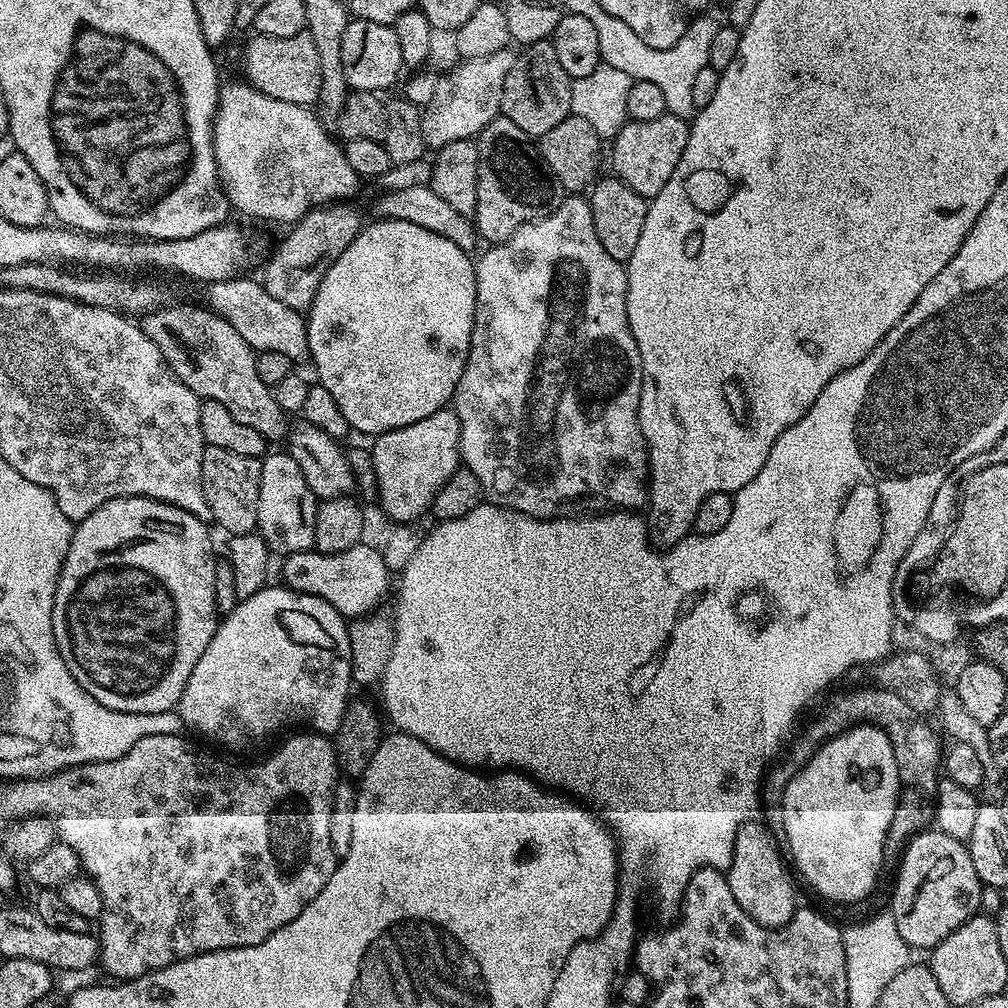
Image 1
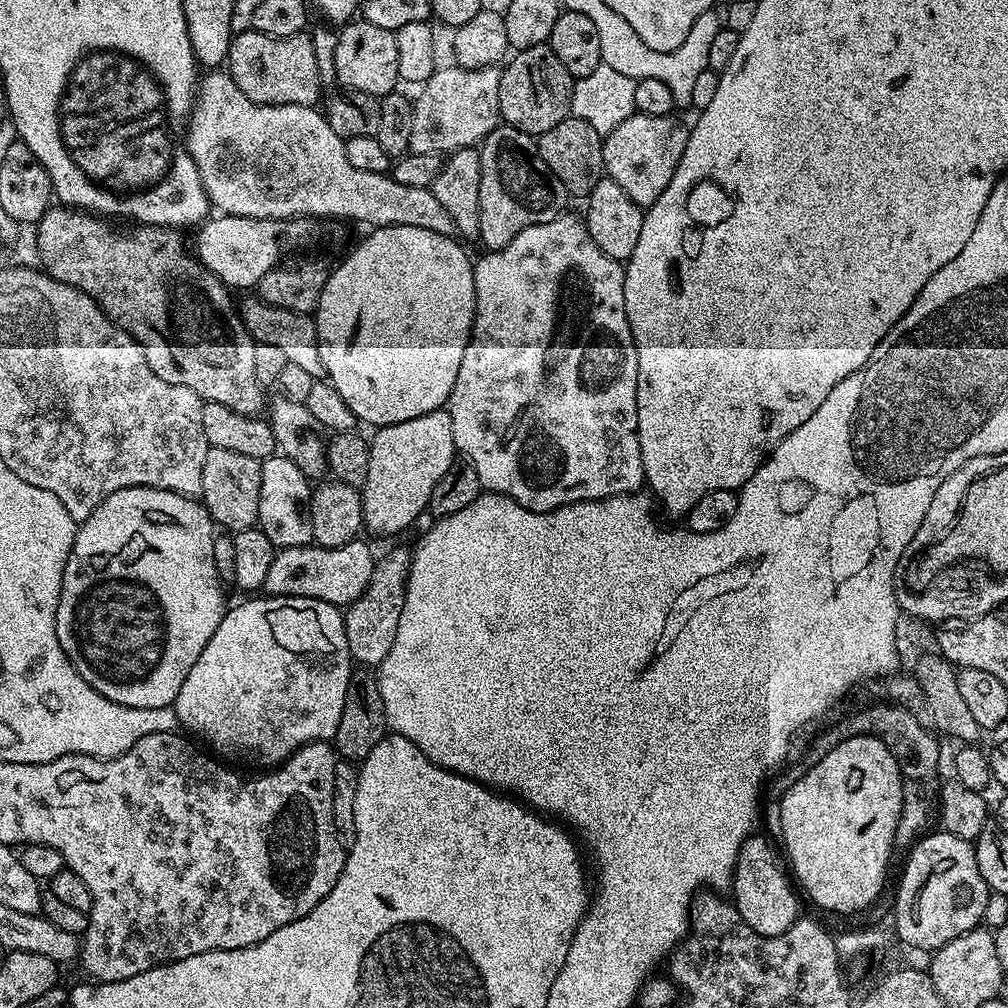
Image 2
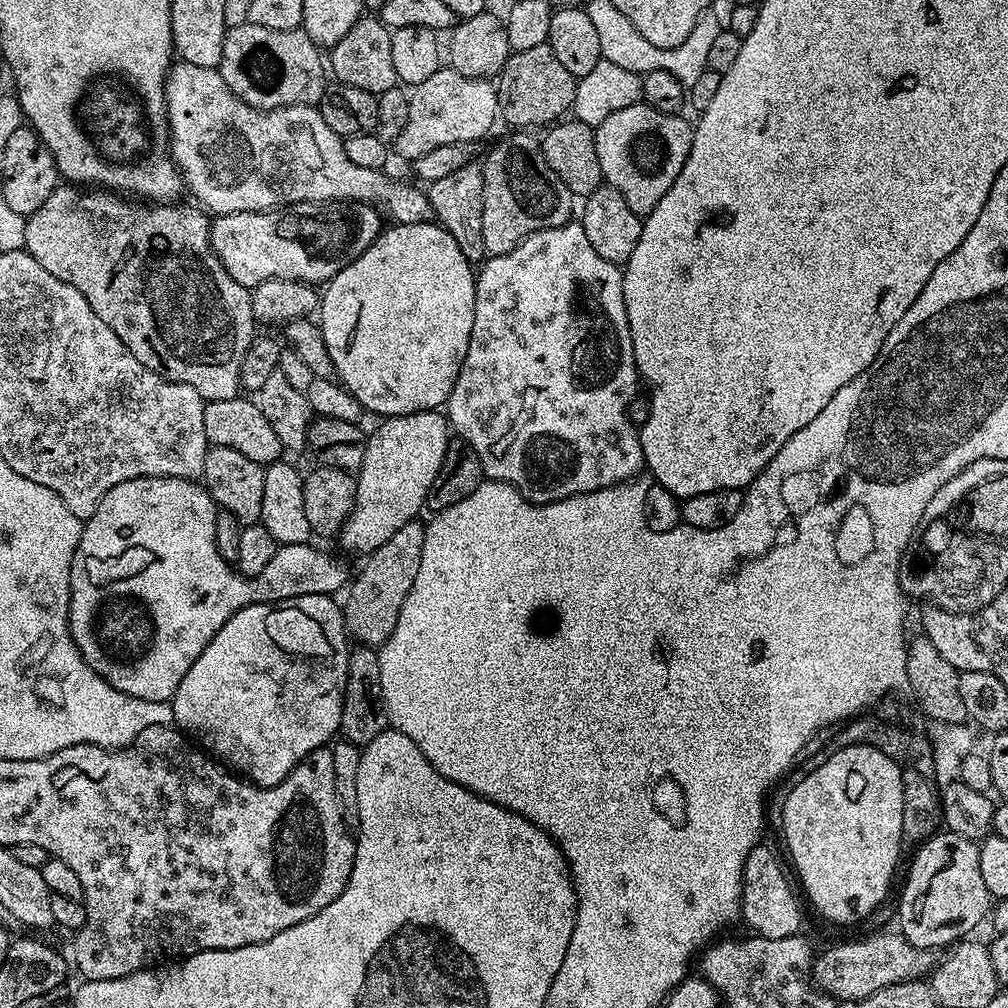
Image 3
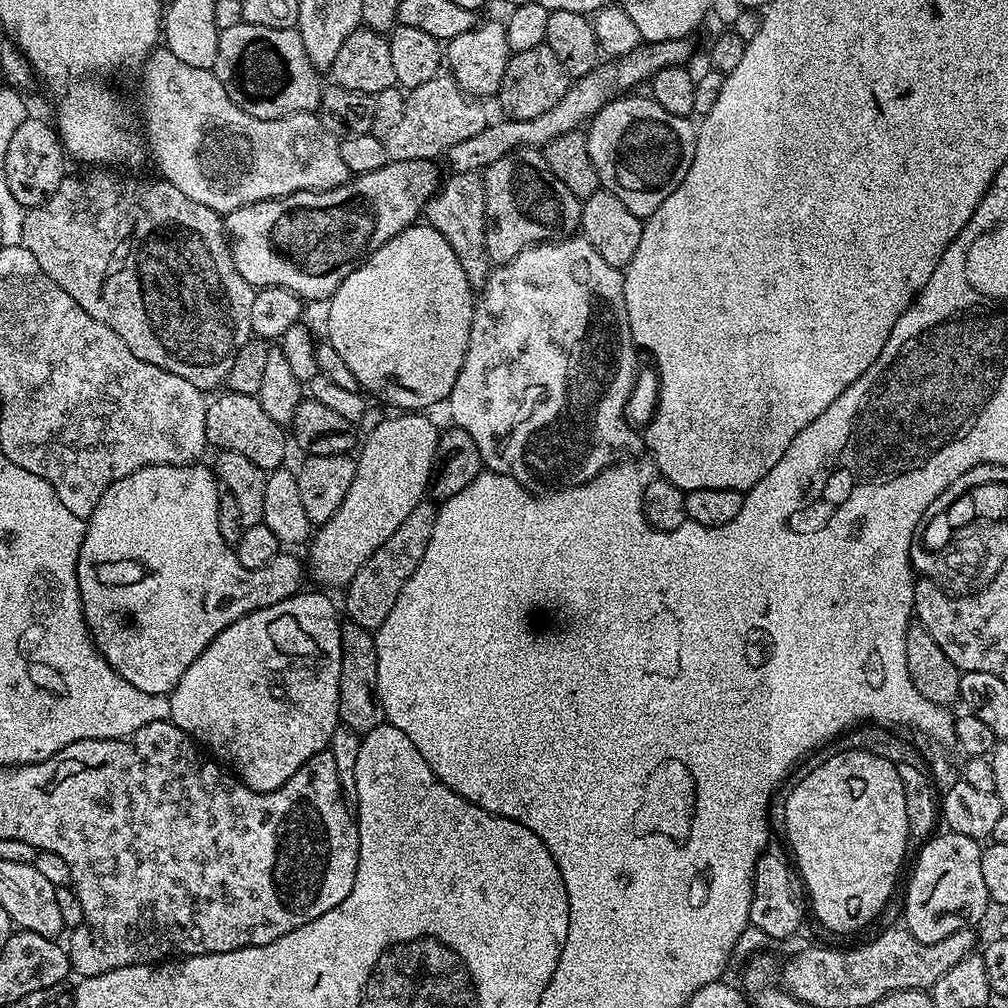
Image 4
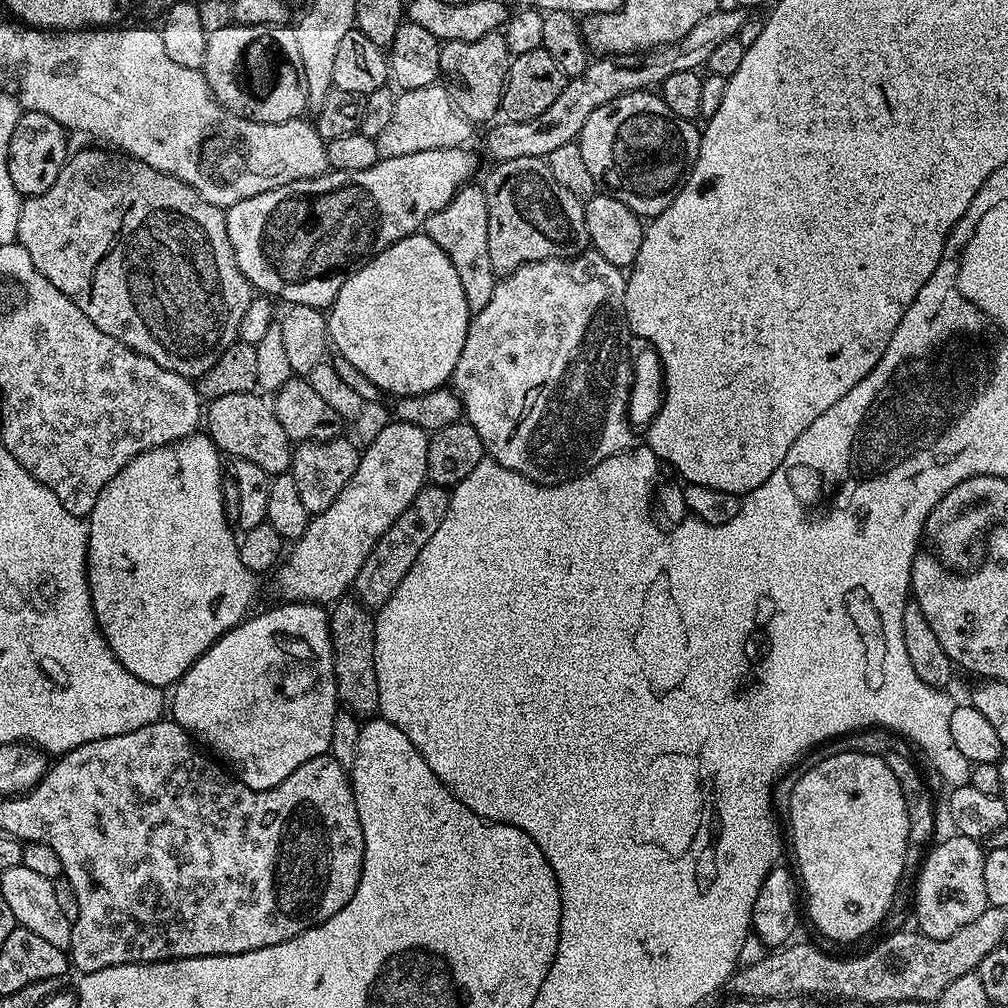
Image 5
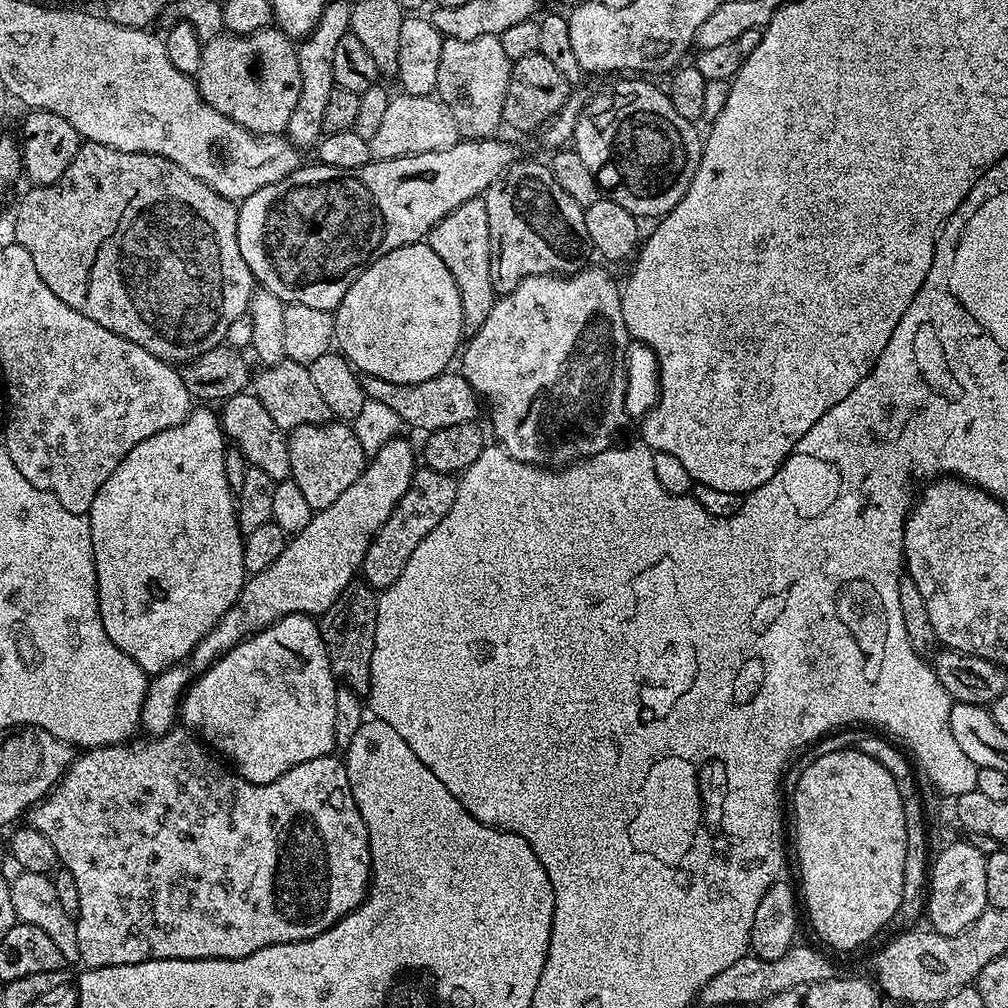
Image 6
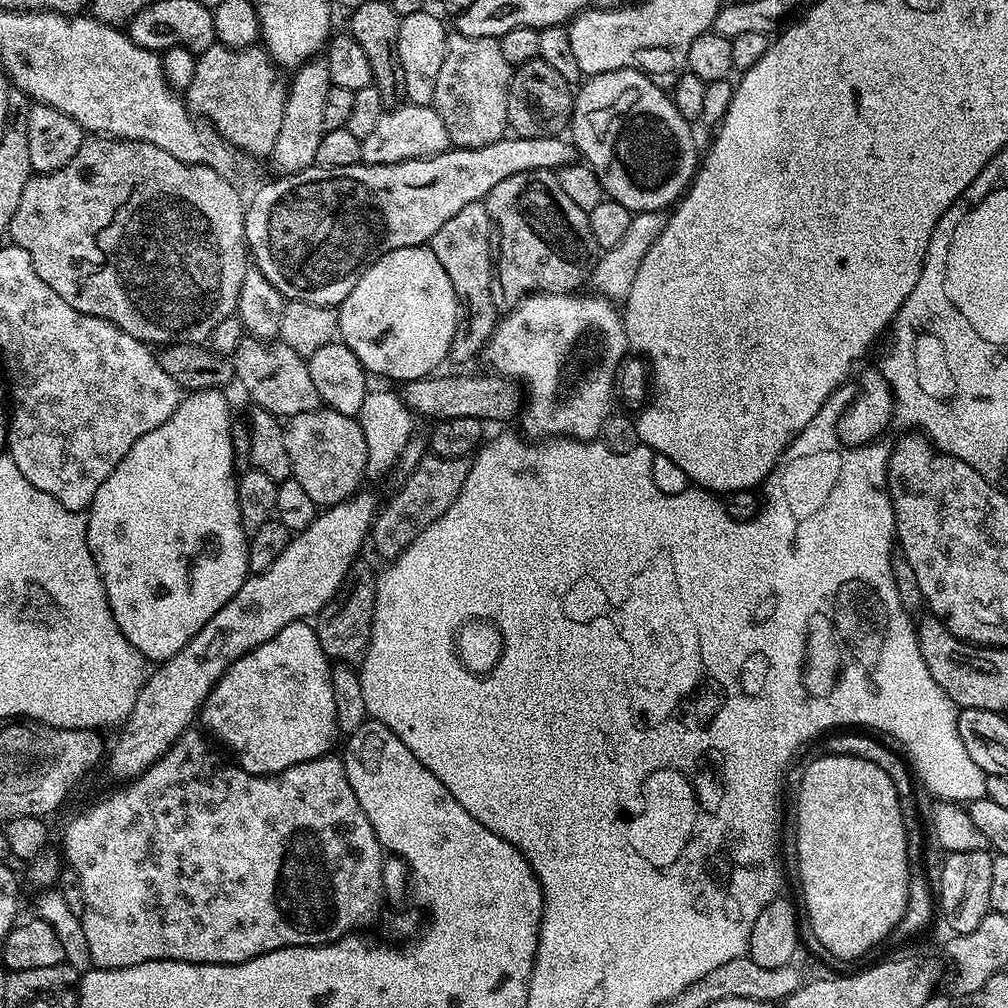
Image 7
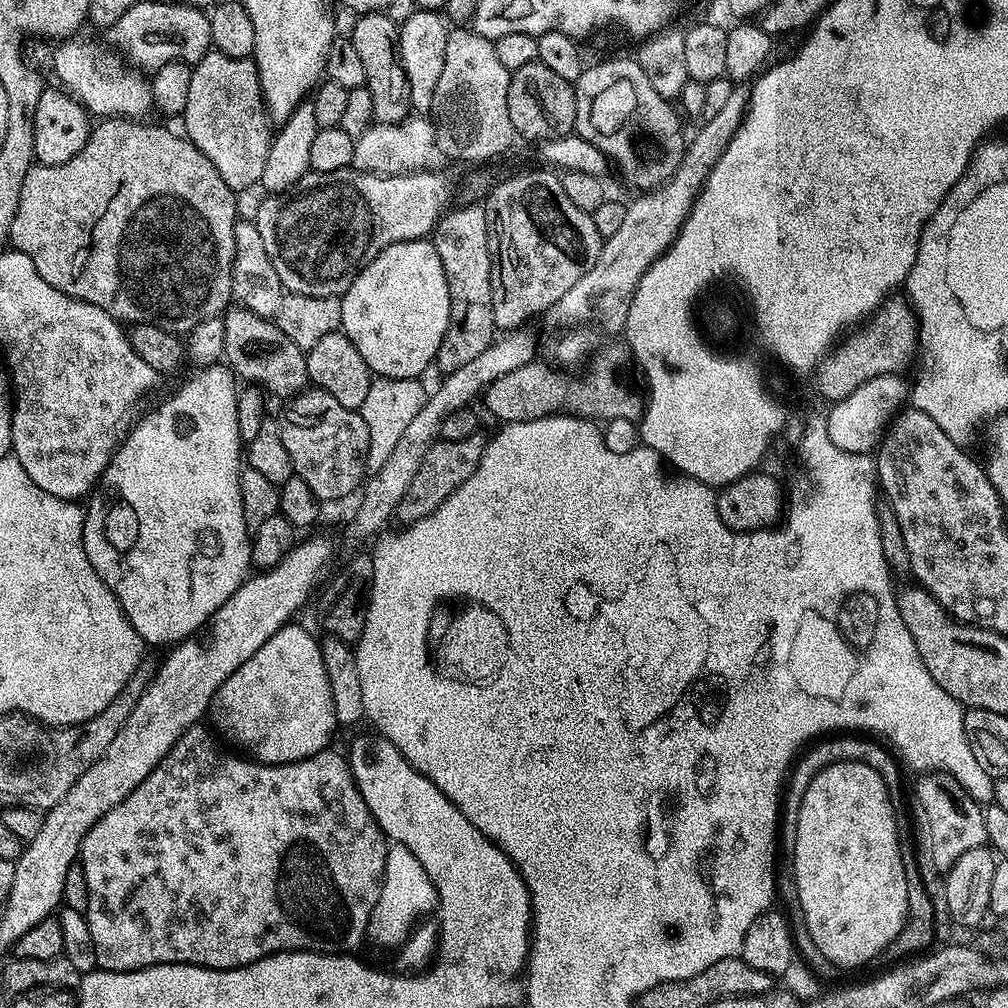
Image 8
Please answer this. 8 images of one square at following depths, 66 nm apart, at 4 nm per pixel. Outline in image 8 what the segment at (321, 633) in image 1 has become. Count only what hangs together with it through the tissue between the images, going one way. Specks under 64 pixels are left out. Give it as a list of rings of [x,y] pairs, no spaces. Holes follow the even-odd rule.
[[[289,622],[278,629],[216,691],[210,709],[210,720],[212,716],[216,723],[215,731],[221,737],[224,735],[226,739],[241,744],[245,748],[243,751],[251,759],[262,764],[289,764],[325,751],[331,745],[328,743],[338,731],[338,725],[334,702],[330,698],[330,678],[326,678],[326,666],[322,662],[320,645],[319,639],[315,640],[306,629],[299,628],[296,622]]]

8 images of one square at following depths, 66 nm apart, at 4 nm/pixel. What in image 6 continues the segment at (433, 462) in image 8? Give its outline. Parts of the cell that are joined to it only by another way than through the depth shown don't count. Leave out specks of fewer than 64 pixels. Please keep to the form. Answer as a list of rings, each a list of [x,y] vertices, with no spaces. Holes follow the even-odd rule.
[[[427,466],[417,467],[406,494],[402,494],[390,518],[382,522],[382,526],[372,537],[364,559],[363,580],[374,590],[383,590],[398,582],[398,574],[406,570],[406,562],[410,562],[410,554],[414,554],[418,542],[422,542],[422,538],[426,538],[426,534],[430,534],[430,530],[434,530],[434,526],[438,526],[438,522],[442,522],[446,514],[450,514],[450,506],[454,506],[457,494],[458,480],[455,475]]]

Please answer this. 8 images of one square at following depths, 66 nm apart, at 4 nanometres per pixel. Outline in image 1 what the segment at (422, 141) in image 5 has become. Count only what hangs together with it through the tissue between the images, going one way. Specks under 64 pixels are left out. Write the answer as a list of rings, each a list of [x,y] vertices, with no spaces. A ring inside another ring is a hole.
[[[511,47],[486,54],[486,58],[470,58],[449,74],[437,87],[435,96],[421,111],[420,126],[422,138],[429,149],[435,150],[448,146],[450,142],[470,140],[480,135],[480,131],[491,120],[501,115],[502,86],[506,83],[506,74],[514,66],[516,52]]]

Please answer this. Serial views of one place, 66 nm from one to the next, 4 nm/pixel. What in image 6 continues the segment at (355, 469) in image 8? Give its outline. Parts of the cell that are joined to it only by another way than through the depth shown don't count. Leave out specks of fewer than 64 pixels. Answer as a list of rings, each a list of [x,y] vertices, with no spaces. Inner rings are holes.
[[[344,422],[306,424],[287,433],[290,479],[314,510],[329,508],[364,473],[366,455],[353,429]]]

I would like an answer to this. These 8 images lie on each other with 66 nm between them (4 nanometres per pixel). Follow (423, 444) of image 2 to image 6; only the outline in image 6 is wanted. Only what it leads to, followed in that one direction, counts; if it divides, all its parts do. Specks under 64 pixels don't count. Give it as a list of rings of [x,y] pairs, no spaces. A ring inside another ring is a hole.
[[[395,438],[381,448],[365,463],[364,473],[356,479],[329,507],[321,508],[306,526],[306,530],[295,533],[288,545],[266,570],[253,572],[245,579],[244,589],[234,606],[226,612],[216,625],[198,642],[190,657],[191,663],[208,668],[217,658],[240,644],[248,636],[269,628],[287,616],[302,614],[319,618],[346,590],[348,583],[357,579],[364,567],[366,550],[372,537],[390,518],[394,506],[406,494],[412,475],[418,467],[418,452],[403,438]]]

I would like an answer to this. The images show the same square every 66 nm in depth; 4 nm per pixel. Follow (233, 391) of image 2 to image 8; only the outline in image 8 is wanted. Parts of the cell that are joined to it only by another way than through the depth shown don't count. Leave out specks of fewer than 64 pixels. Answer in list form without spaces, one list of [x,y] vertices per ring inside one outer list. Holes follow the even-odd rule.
[[[104,118],[93,127],[92,137],[70,158],[70,162],[62,162],[58,166],[46,166],[33,163],[26,174],[26,182],[22,182],[22,198],[18,198],[18,214],[14,214],[14,226],[10,226],[10,244],[13,249],[30,258],[34,262],[34,270],[54,286],[54,290],[62,290],[70,298],[78,298],[82,302],[90,302],[90,306],[98,306],[106,310],[116,320],[125,325],[153,324],[173,334],[187,334],[206,318],[220,316],[233,303],[232,298],[232,263],[234,262],[234,230],[238,223],[236,217],[237,193],[233,192],[226,182],[222,182],[222,174],[214,170],[214,162],[202,154],[183,135],[170,132],[166,128],[155,128],[148,122],[137,122],[132,118]]]

